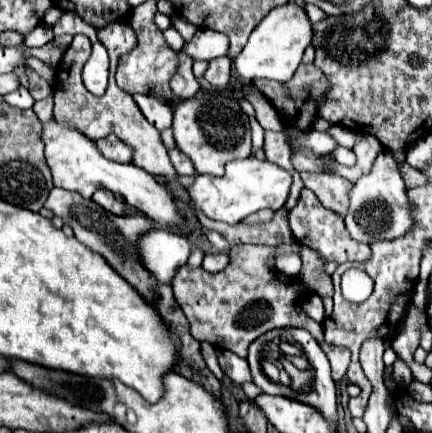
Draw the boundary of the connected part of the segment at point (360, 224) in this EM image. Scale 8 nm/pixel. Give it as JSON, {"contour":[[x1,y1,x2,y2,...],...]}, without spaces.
{"contour":[[381,152,367,176,361,176,349,190,349,210,345,214,345,226,349,236,361,244,375,244,383,240,395,240,411,232,415,226,413,214,415,206,407,196,401,174,397,172,397,162,389,152]]}

